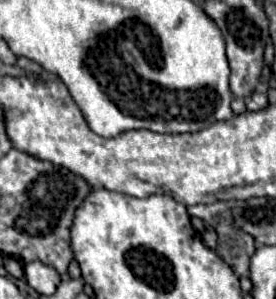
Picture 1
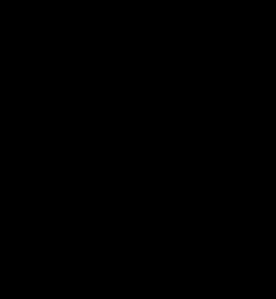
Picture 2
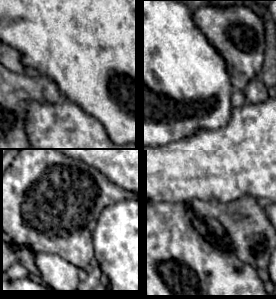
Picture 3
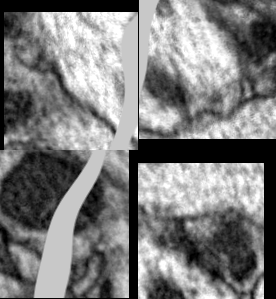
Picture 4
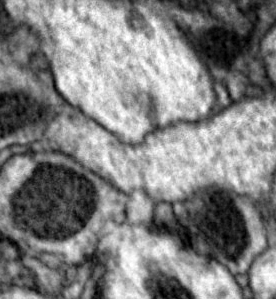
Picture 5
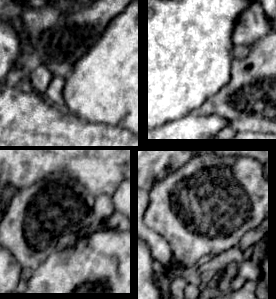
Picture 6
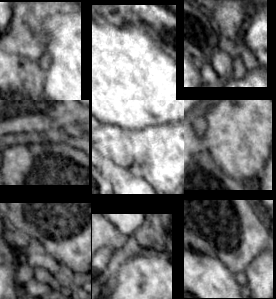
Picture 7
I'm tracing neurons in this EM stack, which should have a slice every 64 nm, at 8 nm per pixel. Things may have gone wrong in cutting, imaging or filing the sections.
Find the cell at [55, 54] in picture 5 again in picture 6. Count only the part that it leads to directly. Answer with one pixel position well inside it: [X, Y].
[165, 56]

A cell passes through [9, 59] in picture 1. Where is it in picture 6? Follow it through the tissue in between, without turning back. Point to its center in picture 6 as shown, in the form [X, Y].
[253, 23]

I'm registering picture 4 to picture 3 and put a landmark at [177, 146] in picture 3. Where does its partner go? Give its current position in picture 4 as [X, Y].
[194, 134]

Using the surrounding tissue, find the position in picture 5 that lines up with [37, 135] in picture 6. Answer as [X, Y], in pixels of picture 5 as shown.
[238, 139]

